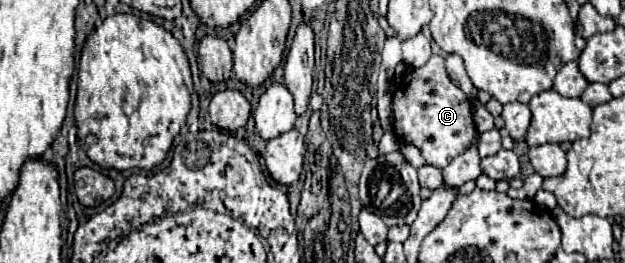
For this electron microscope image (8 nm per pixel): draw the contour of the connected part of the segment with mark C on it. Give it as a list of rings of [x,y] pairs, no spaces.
[[[432,55],[422,67],[404,73],[400,87],[392,97],[392,111],[392,131],[398,141],[418,147],[426,163],[438,169],[444,169],[454,157],[458,157],[458,153],[464,153],[476,131],[472,101],[450,81],[444,57],[440,55]]]

